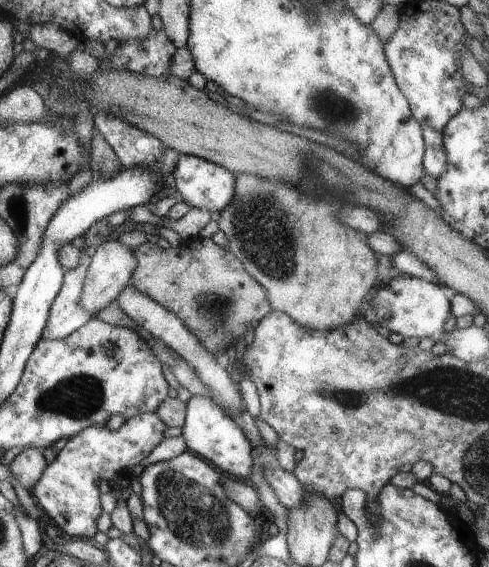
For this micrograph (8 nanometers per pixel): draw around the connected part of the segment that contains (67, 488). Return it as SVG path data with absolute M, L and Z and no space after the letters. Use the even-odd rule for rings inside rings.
M155 412L133 415L117 431L109 429L107 424L87 427L81 433L77 433L77 436L71 437L65 447L57 453L55 460L45 467L39 481L33 485L33 488L29 489L30 495L38 508L43 511L45 519L55 524L67 537L70 535L71 537L81 537L83 541L91 539L99 531L97 518L103 513L99 491L101 479L110 483L115 477L126 475L125 472L129 467L142 464L145 457L148 457L163 439L166 439L163 433L167 428Z

